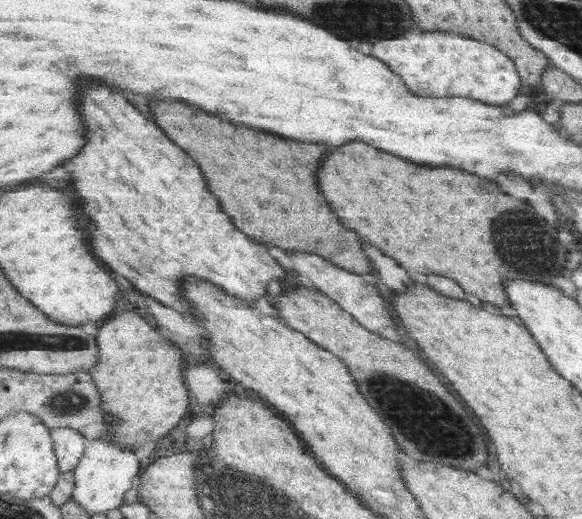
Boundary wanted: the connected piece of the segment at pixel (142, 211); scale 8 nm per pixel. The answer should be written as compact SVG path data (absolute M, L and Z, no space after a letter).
M92 81L92 83L88 83L88 85L84 87L84 93L82 93L80 101L82 101L82 103L80 103L82 115L84 115L84 119L86 119L86 123L88 123L88 139L90 139L90 143L86 145L86 151L82 151L82 155L78 155L76 158L70 158L67 162L64 162L62 166L71 173L72 192L77 196L77 201L79 201L81 213L84 215L83 221L90 223L90 225L94 227L94 229L90 229L90 247L94 249L94 255L109 269L124 275L124 277L132 281L132 283L150 299L156 299L160 301L164 307L174 309L184 314L184 316L186 314L192 315L194 319L194 308L192 308L190 300L186 300L185 295L183 295L183 289L181 289L185 280L190 279L190 277L208 280L214 285L226 290L226 293L233 295L236 299L244 299L244 301L248 301L248 303L252 305L253 301L267 294L266 287L268 287L270 281L280 282L286 277L286 273L288 272L284 271L284 267L268 253L266 245L262 245L262 243L254 241L254 239L248 239L248 235L242 233L242 231L238 231L238 229L234 227L234 223L230 221L230 217L228 217L224 211L220 211L220 203L218 203L216 195L212 195L212 193L208 191L208 183L206 183L206 179L204 179L202 169L198 167L198 163L196 163L182 147L178 147L172 139L168 139L166 133L164 133L154 121L146 119L124 95L114 93L114 91L112 91L108 85L104 85L104 83L100 85L100 83Z

